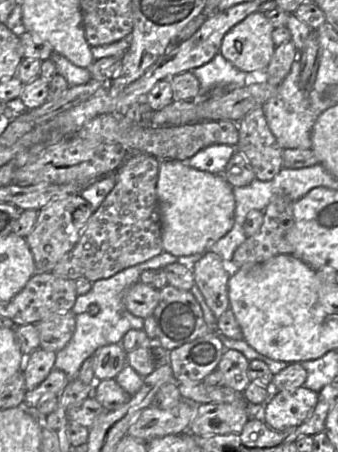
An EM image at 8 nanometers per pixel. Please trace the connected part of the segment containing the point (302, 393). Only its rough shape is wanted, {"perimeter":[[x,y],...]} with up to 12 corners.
{"perimeter":[[304,386],[278,391],[265,406],[276,430],[311,416],[318,392]]}

